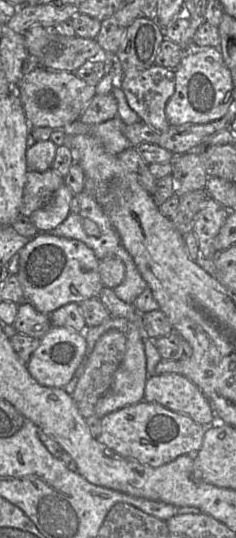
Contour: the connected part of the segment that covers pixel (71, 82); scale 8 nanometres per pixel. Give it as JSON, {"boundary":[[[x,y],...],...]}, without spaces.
{"boundary":[[[38,66],[26,74],[16,87],[25,116],[32,127],[63,128],[80,119],[87,104],[97,94],[96,87],[74,73]]]}

